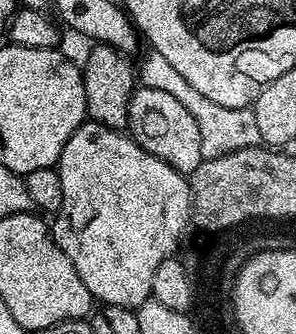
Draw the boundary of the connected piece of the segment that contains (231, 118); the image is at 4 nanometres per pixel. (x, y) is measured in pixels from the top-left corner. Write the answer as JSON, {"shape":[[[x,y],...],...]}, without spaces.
{"shape":[[[152,50],[146,51],[146,56],[139,60],[139,80],[144,87],[163,90],[169,95],[170,101],[176,106],[184,106],[191,113],[191,118],[195,118],[195,123],[199,126],[199,150],[201,151],[202,160],[211,158],[223,158],[235,150],[244,148],[256,148],[261,144],[261,135],[259,134],[259,125],[255,123],[255,114],[252,107],[232,108],[231,106],[219,106],[219,102],[211,102],[163,54]]]}

